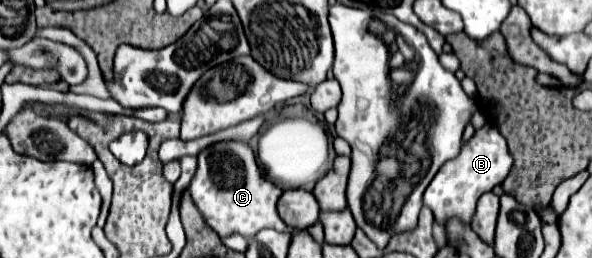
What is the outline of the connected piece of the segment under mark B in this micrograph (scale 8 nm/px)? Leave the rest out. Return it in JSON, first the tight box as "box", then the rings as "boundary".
{"box":[423,125,513,225],"boundary":[[[483,125],[473,133],[469,141],[463,143],[459,155],[439,169],[439,173],[433,177],[433,181],[423,193],[423,203],[433,211],[435,219],[441,225],[445,225],[445,219],[455,215],[465,223],[471,223],[471,215],[475,211],[475,203],[481,197],[481,193],[491,191],[495,185],[501,185],[511,165],[513,157],[507,151],[505,137],[499,133],[495,125]]]}

